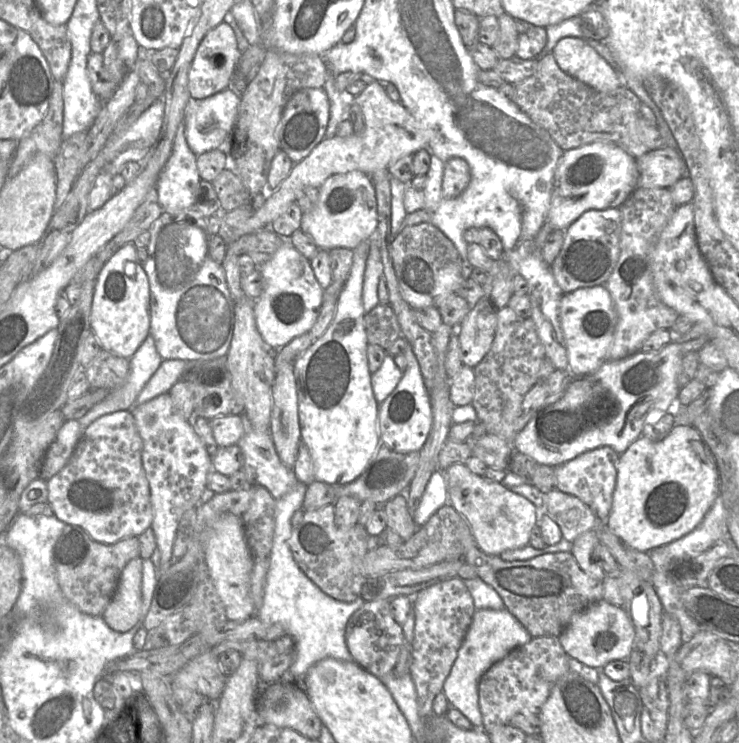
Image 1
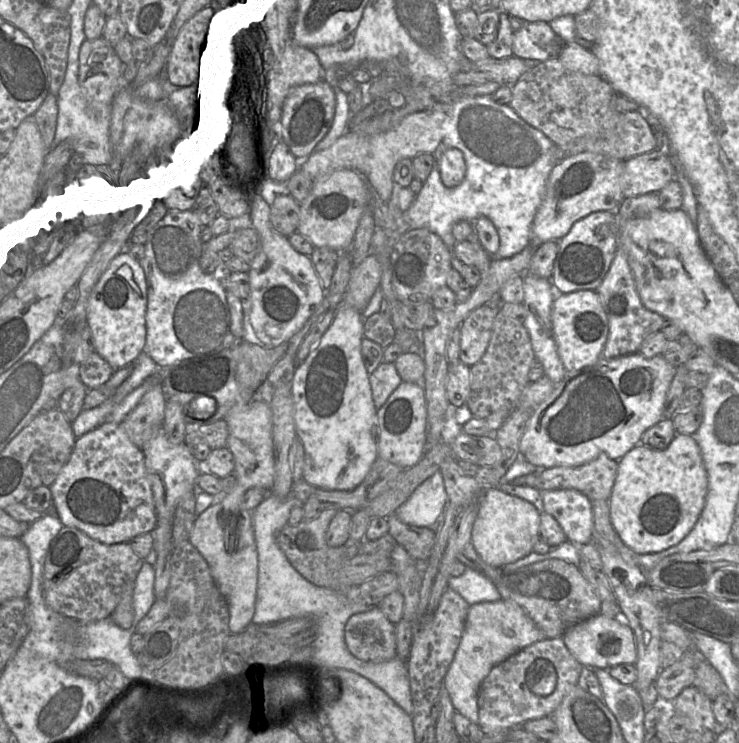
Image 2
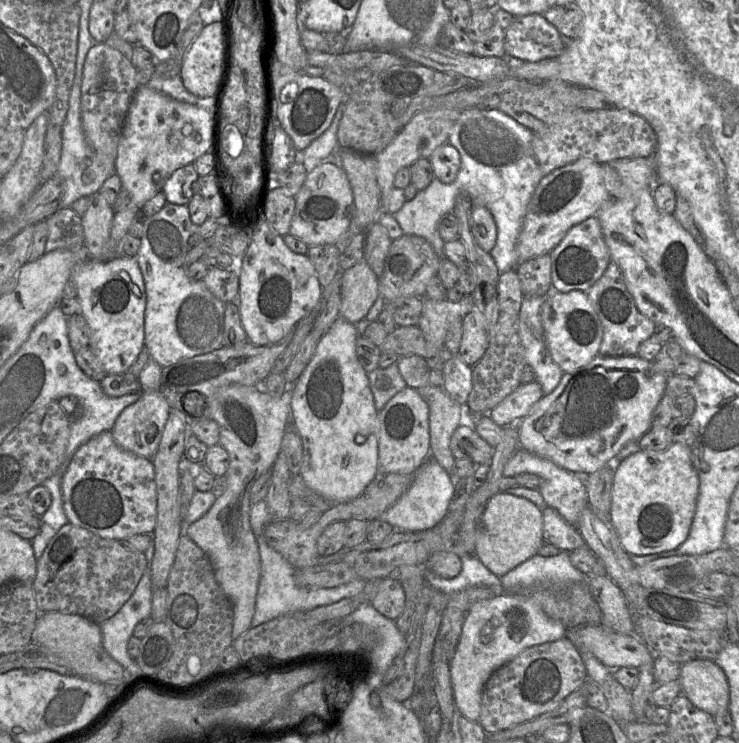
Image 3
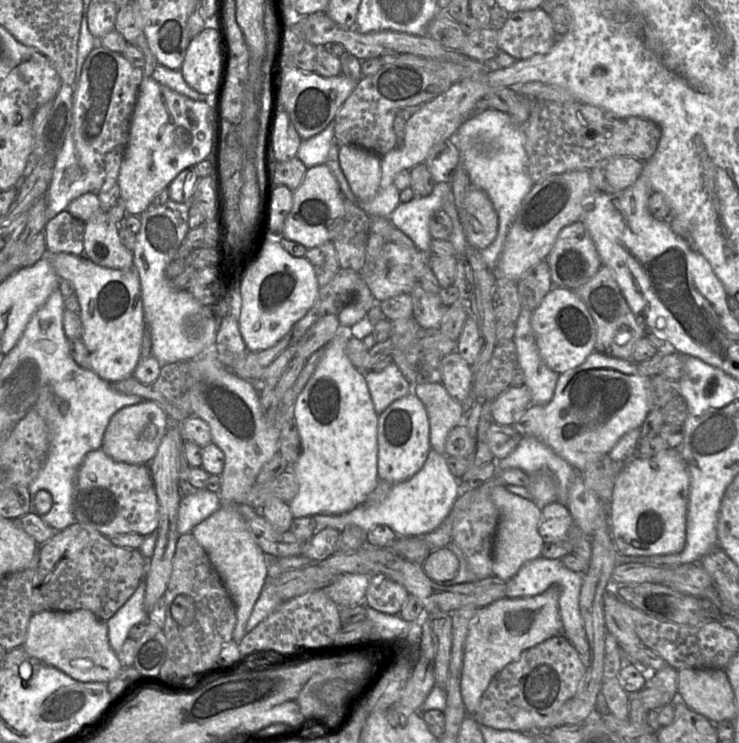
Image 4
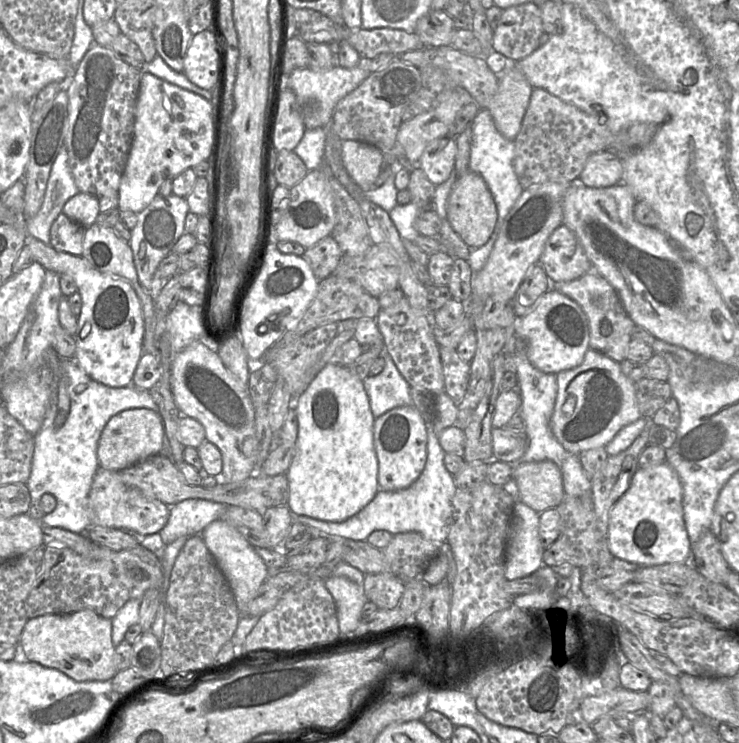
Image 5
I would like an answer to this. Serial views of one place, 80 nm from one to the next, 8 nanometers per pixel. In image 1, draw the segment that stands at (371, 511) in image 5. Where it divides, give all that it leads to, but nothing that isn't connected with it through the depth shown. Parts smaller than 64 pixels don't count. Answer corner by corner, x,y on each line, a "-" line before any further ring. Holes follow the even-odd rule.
441,470
430,477
419,503
413,510
413,520
418,527
424,526
430,517
448,503
447,484

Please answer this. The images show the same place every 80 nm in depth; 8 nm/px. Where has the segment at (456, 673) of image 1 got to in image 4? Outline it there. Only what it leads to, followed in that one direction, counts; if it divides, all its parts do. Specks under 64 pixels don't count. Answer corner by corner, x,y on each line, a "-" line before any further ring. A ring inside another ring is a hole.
553,584
544,593
523,598
501,598
480,607
471,621
464,644
461,695
468,716
474,716
492,678
521,654
543,641
563,633
559,612
561,589

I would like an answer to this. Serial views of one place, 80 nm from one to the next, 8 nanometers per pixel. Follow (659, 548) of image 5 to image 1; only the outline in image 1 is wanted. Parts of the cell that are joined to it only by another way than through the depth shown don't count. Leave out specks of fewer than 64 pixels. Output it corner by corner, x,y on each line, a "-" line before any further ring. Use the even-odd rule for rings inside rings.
675,425
663,440
652,441
640,436
620,454
612,509
606,523
609,530
629,547
647,553
692,532
719,496
717,465
701,434
692,425

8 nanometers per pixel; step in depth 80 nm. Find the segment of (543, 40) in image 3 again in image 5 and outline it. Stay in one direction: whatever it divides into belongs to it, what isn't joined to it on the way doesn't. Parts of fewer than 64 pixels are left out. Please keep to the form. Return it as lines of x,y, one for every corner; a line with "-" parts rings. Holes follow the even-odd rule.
532,1
506,8
497,28
493,31
492,50
507,57
512,62
517,62
540,46
540,37
544,33
541,17
541,8

